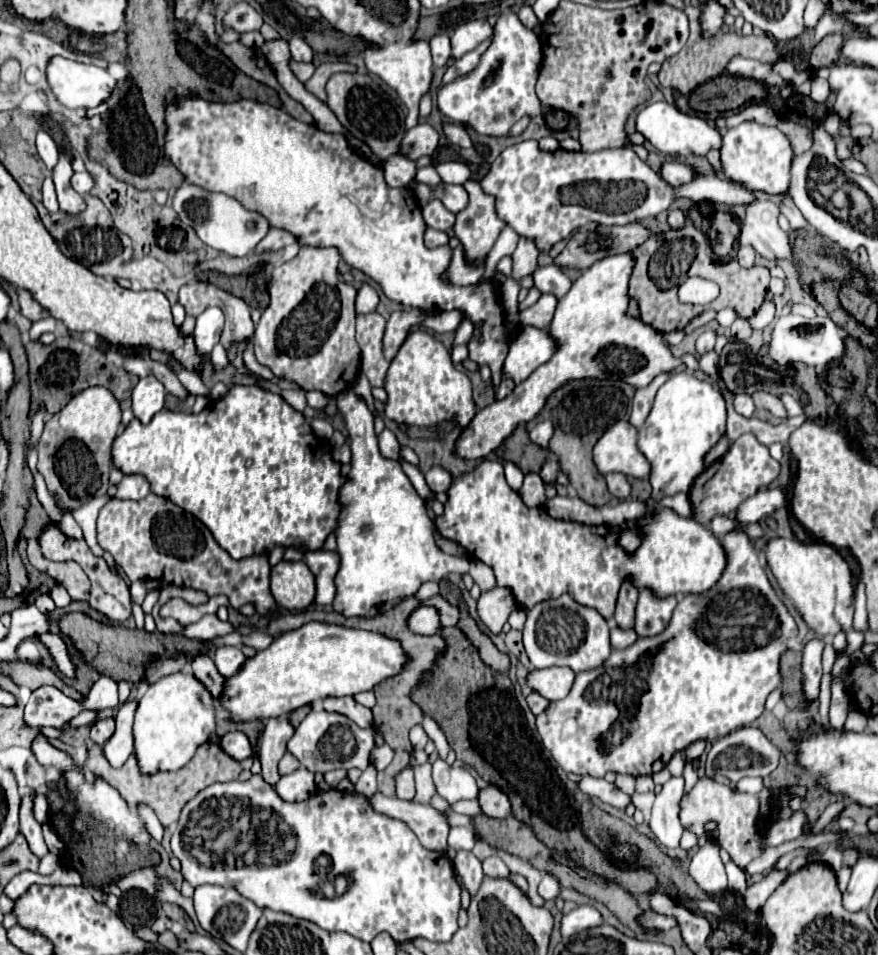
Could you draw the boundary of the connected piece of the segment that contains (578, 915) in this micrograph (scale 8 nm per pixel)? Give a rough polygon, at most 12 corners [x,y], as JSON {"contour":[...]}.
{"contour":[[582,905],[562,917],[562,935],[604,923],[596,907]]}

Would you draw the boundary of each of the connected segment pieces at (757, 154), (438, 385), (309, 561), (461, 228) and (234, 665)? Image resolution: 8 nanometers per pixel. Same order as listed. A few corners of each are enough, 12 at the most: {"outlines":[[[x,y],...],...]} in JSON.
{"outlines":[[[744,121],[722,135],[732,183],[780,195],[794,151],[778,127]],[[420,329],[392,359],[386,417],[416,427],[476,415],[472,383]],[[308,551],[306,565],[316,577],[316,603],[336,597],[336,551]],[[478,181],[464,187],[470,203],[454,233],[466,257],[490,253],[506,223]],[[218,647],[212,661],[230,679],[246,657],[238,647]]]}

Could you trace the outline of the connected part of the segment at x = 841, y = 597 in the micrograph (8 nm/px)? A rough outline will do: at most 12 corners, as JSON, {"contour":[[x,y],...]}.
{"contour":[[772,539],[766,561],[818,637],[852,629],[854,575],[828,543]]}

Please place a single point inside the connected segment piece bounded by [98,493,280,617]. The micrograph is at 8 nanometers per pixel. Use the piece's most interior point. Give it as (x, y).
(152, 538)

